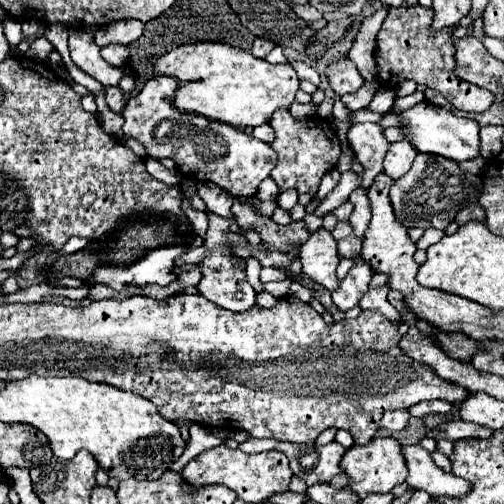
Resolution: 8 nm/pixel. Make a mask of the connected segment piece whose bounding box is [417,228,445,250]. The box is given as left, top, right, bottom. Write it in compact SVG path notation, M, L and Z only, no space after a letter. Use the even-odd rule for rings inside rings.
M435 228L425 230L423 238L417 242L417 248L419 248L419 250L427 250L427 246L431 246L431 244L439 242L443 236L445 236L445 232L443 232L443 230L435 230Z

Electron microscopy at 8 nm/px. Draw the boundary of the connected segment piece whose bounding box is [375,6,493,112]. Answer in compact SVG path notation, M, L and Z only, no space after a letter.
M407 6L391 8L379 34L377 34L377 52L375 62L379 68L379 84L383 88L395 90L403 80L415 80L427 88L441 92L457 110L465 112L483 112L493 104L493 94L479 86L463 82L455 76L455 46L453 46L453 28L431 30L431 8Z

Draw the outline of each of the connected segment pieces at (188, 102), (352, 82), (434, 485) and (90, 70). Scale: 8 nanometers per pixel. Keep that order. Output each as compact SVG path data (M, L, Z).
M197 42L197 44L173 48L157 60L155 74L167 74L177 78L179 88L175 92L175 106L179 110L195 112L209 120L217 120L217 122L225 122L241 128L247 128L247 126L255 128L255 126L267 124L275 110L291 108L291 104L295 102L295 94L299 90L299 78L291 68L291 64L269 64L267 60L255 58L249 50L241 50L221 42Z
M343 58L335 64L331 64L327 68L327 78L329 78L329 86L339 96L357 92L363 86L363 78L361 78L361 74L357 72L355 64L349 58Z
M405 446L403 456L407 460L409 476L407 484L415 490L425 490L433 498L437 496L449 496L449 498L461 498L467 496L471 490L471 484L463 478L457 478L439 466L435 466L431 452L417 446Z
M83 28L69 30L69 50L71 60L89 76L99 80L103 86L115 86L125 76L123 68L113 68L103 62L99 54L99 46L93 42L93 36L83 32Z

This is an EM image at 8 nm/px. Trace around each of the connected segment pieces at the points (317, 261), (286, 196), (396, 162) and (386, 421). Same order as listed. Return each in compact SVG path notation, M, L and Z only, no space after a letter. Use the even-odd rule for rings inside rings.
M319 228L317 232L311 232L309 240L299 250L299 260L303 264L301 276L307 276L329 290L339 286L335 276L335 268L339 264L337 242L329 230Z
M285 190L279 194L277 198L277 204L285 210L291 210L295 204L297 204L297 198L299 198L299 192L297 190Z
M393 142L385 156L385 174L389 174L393 180L401 178L411 168L415 156L417 150L409 142Z
M393 410L393 412L385 412L381 426L387 430L403 430L405 424L409 420L409 412L407 410Z

